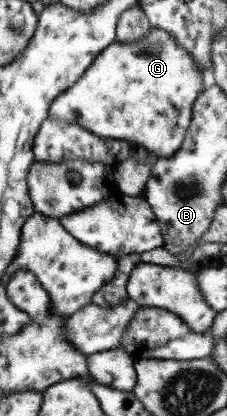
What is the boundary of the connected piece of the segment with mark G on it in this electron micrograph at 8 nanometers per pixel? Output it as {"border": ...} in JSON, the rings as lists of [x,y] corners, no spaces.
{"border":[[[164,29],[150,31],[134,41],[114,41],[92,61],[85,73],[50,104],[48,116],[78,124],[100,137],[129,141],[146,147],[157,158],[172,156],[180,148],[191,124],[192,106],[204,90],[204,70],[194,57],[178,45],[175,36]]]}

